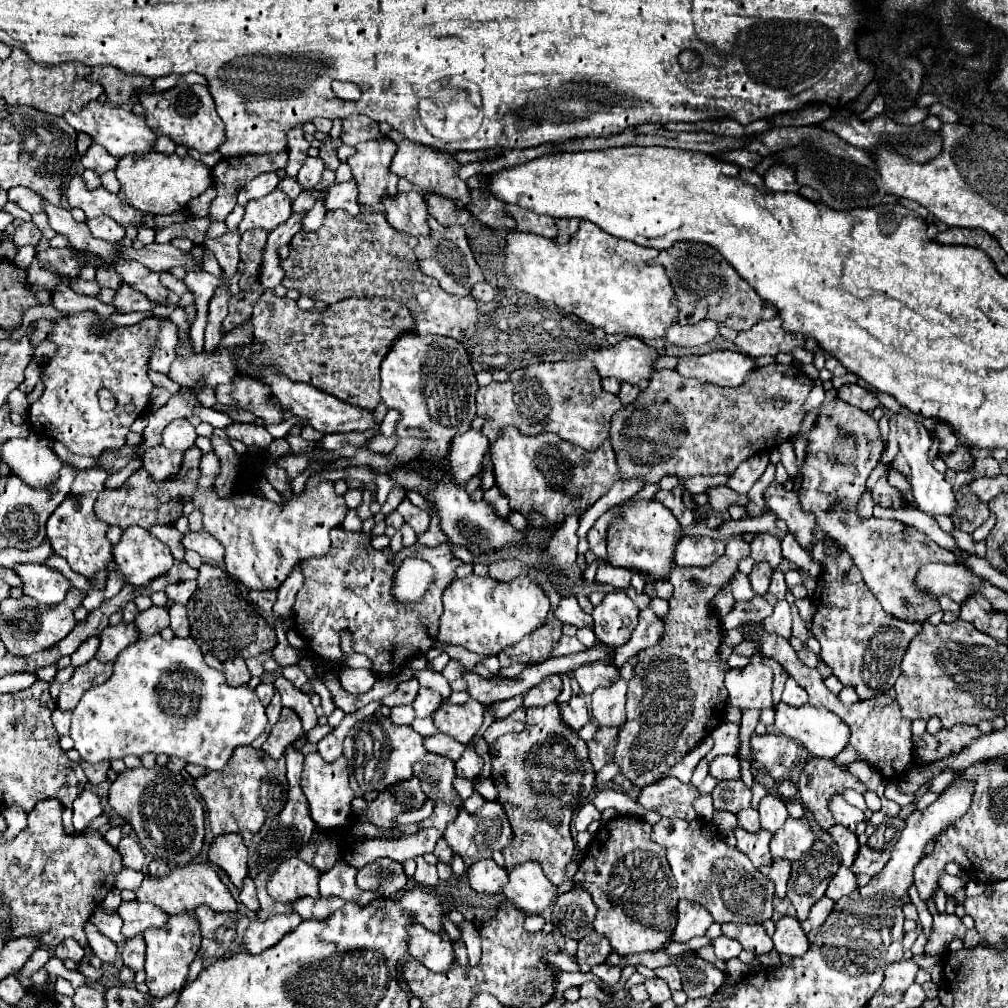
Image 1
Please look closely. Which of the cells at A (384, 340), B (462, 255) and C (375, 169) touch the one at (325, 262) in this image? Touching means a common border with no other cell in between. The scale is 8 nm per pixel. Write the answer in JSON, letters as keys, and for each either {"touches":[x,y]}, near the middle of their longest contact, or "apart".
{"A":{"touches":[381,297]},"B":{"touches":[433,277]},"C":{"touches":[371,209]}}

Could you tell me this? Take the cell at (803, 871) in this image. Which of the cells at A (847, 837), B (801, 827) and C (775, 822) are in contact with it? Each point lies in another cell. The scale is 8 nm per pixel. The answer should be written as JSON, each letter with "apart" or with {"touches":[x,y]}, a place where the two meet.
{"A":{"touches":[838,849]},"B":{"touches":[806,853]},"C":"apart"}

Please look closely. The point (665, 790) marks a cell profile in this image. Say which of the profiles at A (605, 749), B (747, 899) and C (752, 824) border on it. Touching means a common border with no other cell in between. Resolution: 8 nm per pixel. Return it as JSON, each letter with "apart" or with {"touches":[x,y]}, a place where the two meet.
{"A":"apart","B":{"touches":[680,818]},"C":"apart"}

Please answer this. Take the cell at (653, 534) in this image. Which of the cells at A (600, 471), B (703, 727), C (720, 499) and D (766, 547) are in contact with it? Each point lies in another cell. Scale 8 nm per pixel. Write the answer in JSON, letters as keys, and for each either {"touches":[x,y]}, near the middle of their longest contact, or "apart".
{"A":"apart","B":{"touches":[671,573]},"C":"apart","D":"apart"}

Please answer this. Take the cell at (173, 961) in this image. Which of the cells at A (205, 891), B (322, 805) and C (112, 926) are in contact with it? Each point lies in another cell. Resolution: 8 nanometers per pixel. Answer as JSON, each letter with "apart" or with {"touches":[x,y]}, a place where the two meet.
{"A":{"touches":[181,913]},"B":"apart","C":"apart"}

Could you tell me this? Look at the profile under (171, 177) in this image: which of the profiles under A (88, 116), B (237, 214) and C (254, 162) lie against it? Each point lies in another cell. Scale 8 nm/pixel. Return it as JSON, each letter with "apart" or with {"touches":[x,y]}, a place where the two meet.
{"A":{"touches":[136,155]},"B":"apart","C":{"touches":[211,177]}}

